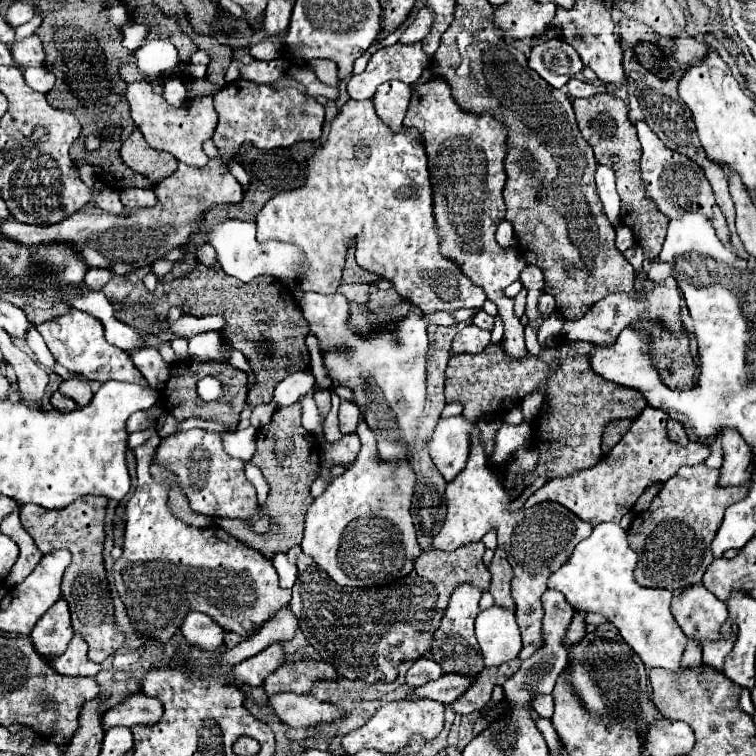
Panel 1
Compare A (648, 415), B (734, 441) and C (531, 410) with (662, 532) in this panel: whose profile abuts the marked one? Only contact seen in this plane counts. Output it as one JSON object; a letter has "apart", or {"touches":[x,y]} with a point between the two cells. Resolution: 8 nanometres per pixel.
{"A":{"touches":[680,467]},"B":{"touches":[727,486]},"C":"apart"}

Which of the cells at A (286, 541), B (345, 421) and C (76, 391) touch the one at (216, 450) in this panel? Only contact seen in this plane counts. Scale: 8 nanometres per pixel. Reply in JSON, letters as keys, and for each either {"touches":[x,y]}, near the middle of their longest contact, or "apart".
{"A":{"touches":[250,521]},"B":"apart","C":"apart"}

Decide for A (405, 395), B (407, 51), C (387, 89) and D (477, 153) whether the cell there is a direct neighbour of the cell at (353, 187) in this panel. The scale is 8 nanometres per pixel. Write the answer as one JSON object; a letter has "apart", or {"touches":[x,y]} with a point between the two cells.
{"A":{"touches":[320,292]},"B":{"touches":[361,99]},"C":{"touches":[382,119]},"D":{"touches":[434,215]}}

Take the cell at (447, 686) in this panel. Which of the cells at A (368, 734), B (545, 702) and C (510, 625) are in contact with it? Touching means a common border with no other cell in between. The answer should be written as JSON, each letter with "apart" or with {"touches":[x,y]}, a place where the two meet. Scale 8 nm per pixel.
{"A":{"touches":[429,698]},"B":"apart","C":"apart"}

